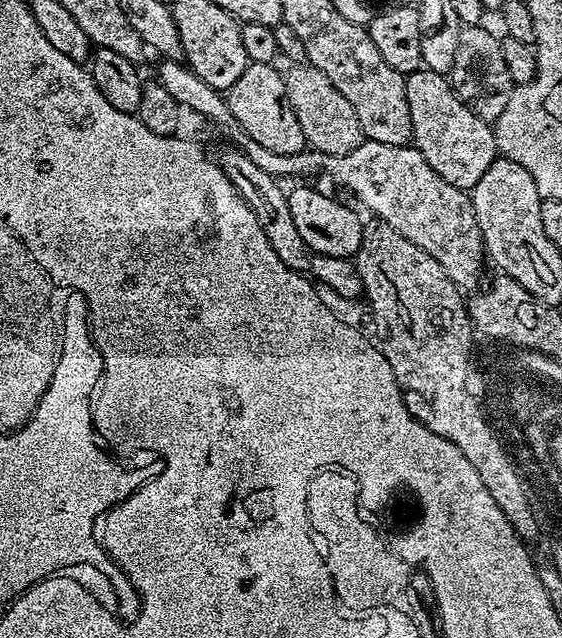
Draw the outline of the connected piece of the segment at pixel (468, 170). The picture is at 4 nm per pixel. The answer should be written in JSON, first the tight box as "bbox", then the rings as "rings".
{"bbox":[404,67,498,190],"rings":[[[420,67],[417,72],[409,72],[404,77],[406,86],[406,102],[410,102],[410,126],[412,127],[411,143],[450,182],[450,186],[458,186],[465,190],[470,190],[490,170],[490,166],[498,159],[496,150],[496,133],[493,125],[489,121],[478,118],[474,110],[470,110],[454,94],[449,77],[443,72],[431,72],[428,68]]]}

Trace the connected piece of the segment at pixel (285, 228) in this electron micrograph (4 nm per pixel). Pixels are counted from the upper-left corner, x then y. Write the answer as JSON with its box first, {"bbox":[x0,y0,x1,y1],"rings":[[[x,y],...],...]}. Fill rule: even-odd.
{"bbox":[218,146,312,274],"rings":[[[228,146],[221,156],[218,156],[220,169],[234,182],[238,194],[254,210],[254,218],[258,218],[258,226],[262,226],[262,234],[266,234],[270,246],[274,246],[274,254],[290,270],[304,274],[308,272],[308,267],[312,261],[306,242],[302,242],[302,234],[298,234],[298,229],[294,226],[294,217],[290,214],[290,202],[288,201],[288,192],[283,188],[281,181],[275,176],[266,174],[266,170],[261,170],[255,162],[250,162],[248,155],[235,146]]]}

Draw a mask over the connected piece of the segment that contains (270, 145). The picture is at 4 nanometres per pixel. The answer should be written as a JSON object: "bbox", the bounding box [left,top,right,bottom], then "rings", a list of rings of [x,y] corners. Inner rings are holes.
{"bbox":[226,63,306,154],"rings":[[[249,63],[248,68],[234,82],[234,86],[227,89],[226,99],[228,109],[238,118],[242,130],[258,142],[258,146],[266,146],[274,154],[298,154],[305,151],[306,145],[302,126],[298,126],[298,118],[294,110],[288,105],[284,76],[272,70],[269,64]]]}

